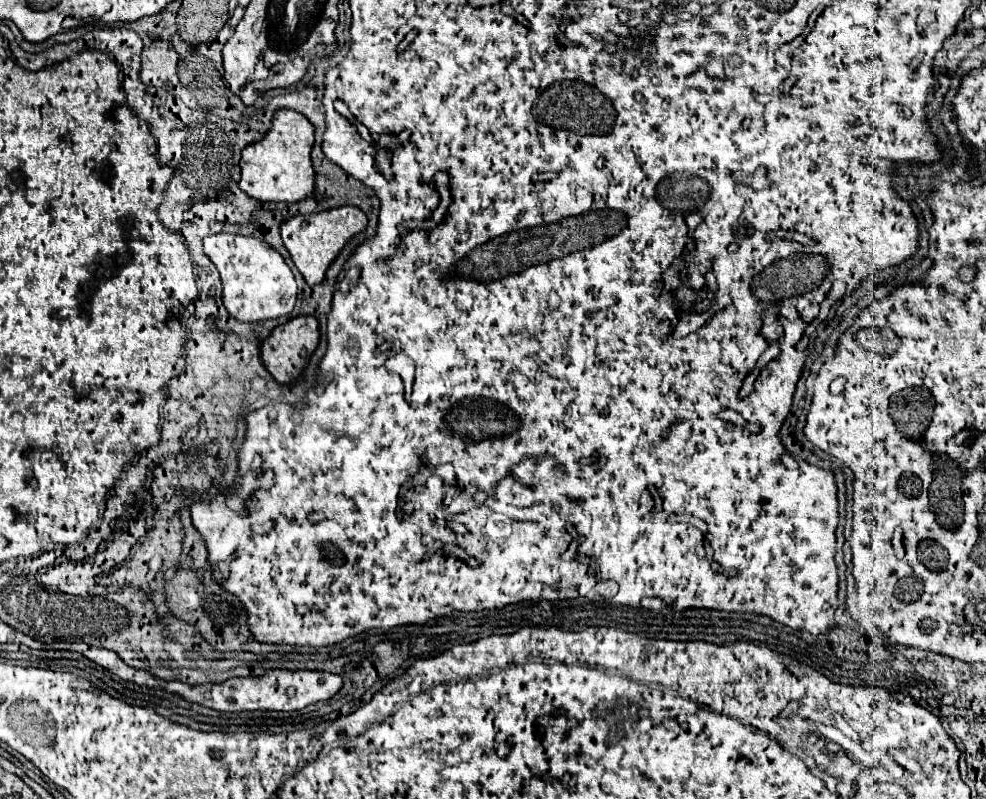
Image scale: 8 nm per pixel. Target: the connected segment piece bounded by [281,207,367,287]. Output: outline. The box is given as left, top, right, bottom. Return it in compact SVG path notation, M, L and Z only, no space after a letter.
M339 207L333 211L313 213L313 215L297 215L281 225L281 237L285 249L289 251L295 267L303 275L309 287L319 285L325 279L329 265L337 259L341 249L361 231L367 229L367 217L359 207Z

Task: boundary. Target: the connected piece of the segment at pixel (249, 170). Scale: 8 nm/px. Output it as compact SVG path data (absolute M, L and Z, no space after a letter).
M281 109L275 113L273 129L257 143L243 149L239 187L261 203L299 203L313 195L315 171L311 149L315 143L313 123L297 111Z

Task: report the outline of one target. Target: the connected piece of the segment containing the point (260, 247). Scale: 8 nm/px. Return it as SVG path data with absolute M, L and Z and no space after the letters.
M229 233L203 237L203 249L221 273L223 305L233 319L241 323L257 323L277 319L293 311L299 293L298 286L291 269L275 249L267 247L263 241Z

